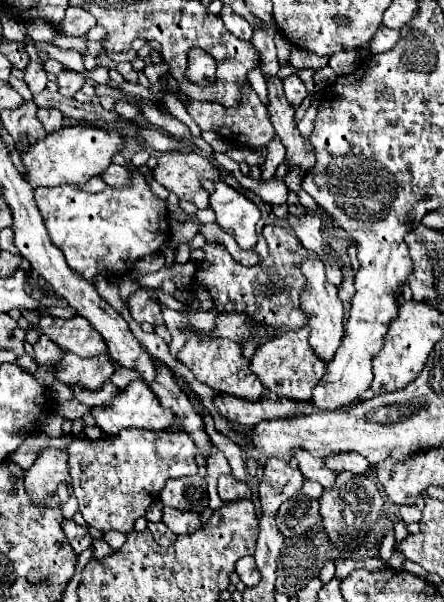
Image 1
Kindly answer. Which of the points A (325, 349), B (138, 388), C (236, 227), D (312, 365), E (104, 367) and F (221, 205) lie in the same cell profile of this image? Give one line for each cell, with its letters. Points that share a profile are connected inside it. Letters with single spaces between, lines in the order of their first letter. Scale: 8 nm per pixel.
A
B
C F
D
E

